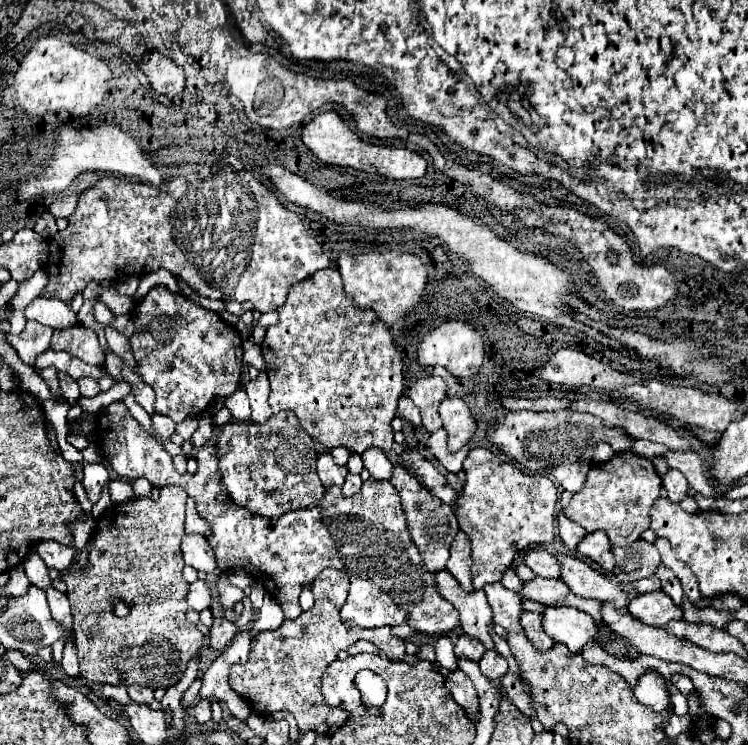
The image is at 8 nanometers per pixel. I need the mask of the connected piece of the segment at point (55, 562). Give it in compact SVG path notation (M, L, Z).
M43 540L37 548L37 554L43 558L43 562L49 568L57 568L57 570L65 570L75 558L75 550L71 546L57 544L55 540Z

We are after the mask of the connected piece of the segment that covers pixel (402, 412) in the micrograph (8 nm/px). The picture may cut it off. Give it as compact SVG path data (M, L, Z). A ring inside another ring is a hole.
M401 396L399 400L399 416L407 422L411 422L413 426L419 426L421 424L421 416L419 416L419 408L407 398L407 396Z

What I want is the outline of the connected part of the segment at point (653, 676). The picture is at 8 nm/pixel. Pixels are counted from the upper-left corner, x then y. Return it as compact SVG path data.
M647 670L639 680L637 680L637 686L633 690L635 698L645 704L645 706L651 706L655 712L663 712L671 706L671 698L669 698L669 692L667 692L667 684L663 680L663 676L655 670Z

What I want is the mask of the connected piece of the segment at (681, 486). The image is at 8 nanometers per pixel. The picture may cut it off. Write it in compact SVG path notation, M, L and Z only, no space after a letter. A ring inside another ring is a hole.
M673 468L665 474L663 486L665 486L667 494L669 494L669 500L673 500L673 502L681 502L689 494L689 484L687 484L685 476L681 472L673 470Z

